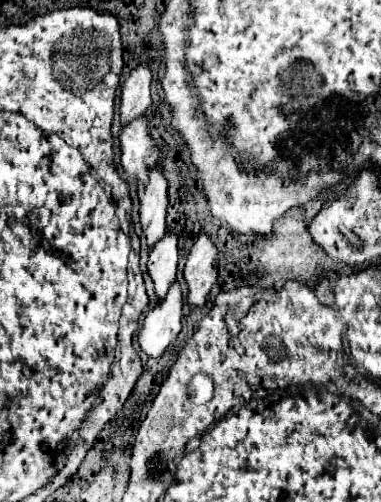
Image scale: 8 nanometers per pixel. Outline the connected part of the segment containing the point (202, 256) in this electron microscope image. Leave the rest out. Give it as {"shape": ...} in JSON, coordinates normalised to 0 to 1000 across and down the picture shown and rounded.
{"shape":[[[525,464],[483,532],[483,556],[493,568],[488,604],[499,612],[541,608],[541,592],[572,552],[567,524],[572,524],[572,496],[562,492],[562,484],[546,476],[541,464]]]}

